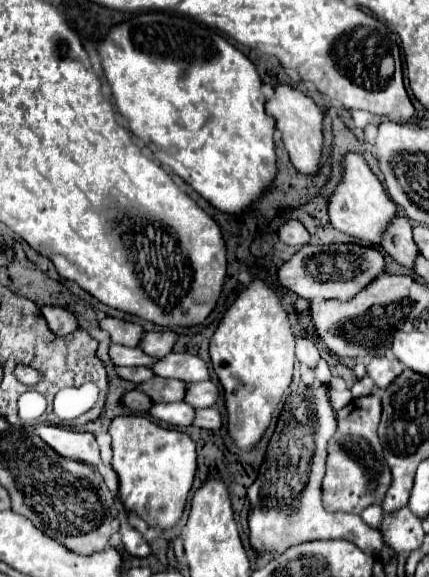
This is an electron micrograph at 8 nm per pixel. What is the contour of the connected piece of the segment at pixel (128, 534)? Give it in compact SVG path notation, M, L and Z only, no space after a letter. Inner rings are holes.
M126 517L120 523L120 537L122 537L122 549L128 555L134 555L134 557L148 557L150 555L150 545L142 539L142 535L138 531L128 527Z

